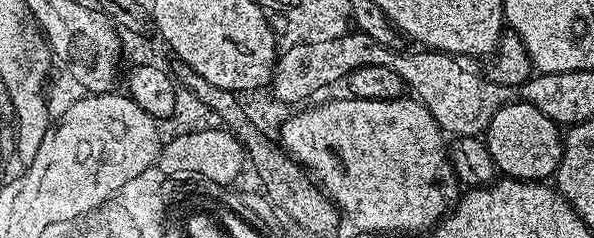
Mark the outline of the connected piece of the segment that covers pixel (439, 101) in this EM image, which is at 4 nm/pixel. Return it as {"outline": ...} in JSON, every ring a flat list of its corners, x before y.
{"outline":[[358,30,333,40,303,40,303,43,286,51,284,49,278,55,269,90,273,98,295,106,297,102,304,103,305,98,322,88,339,80,344,81,355,68,389,67,428,108,441,130,452,137,480,137,498,109,516,99,514,87,501,85,482,73,479,75,465,68,454,55,430,50,399,51,379,44]]}

